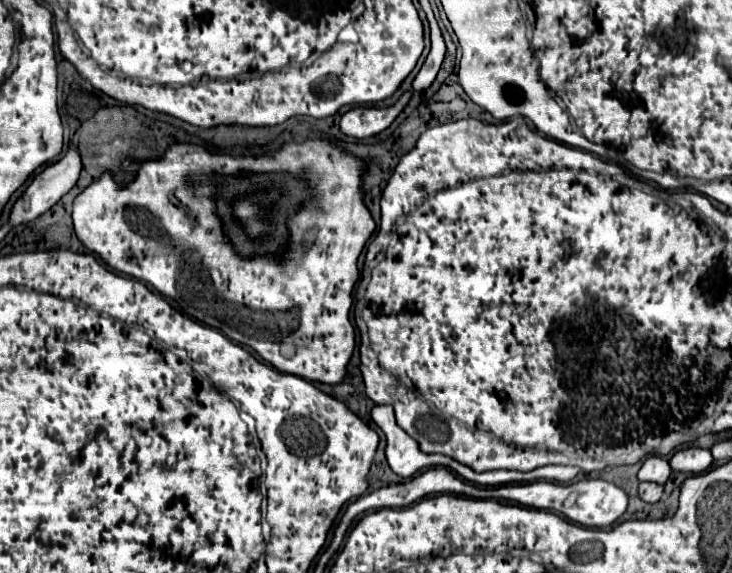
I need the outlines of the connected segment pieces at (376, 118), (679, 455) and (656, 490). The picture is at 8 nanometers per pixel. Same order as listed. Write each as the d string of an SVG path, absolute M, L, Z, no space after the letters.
M357 105L341 117L341 131L345 135L357 137L357 139L377 135L395 121L395 117L401 113L401 109L403 107L399 107L399 105L391 105L391 107L383 107L383 109Z
M687 447L677 451L671 459L669 459L671 467L675 471L683 471L683 473L703 473L709 469L709 465L713 463L711 451L703 449L703 447Z
M643 481L643 483L639 485L639 497L641 497L643 501L647 501L647 503L659 501L661 495L663 495L663 485L659 485L659 483Z

